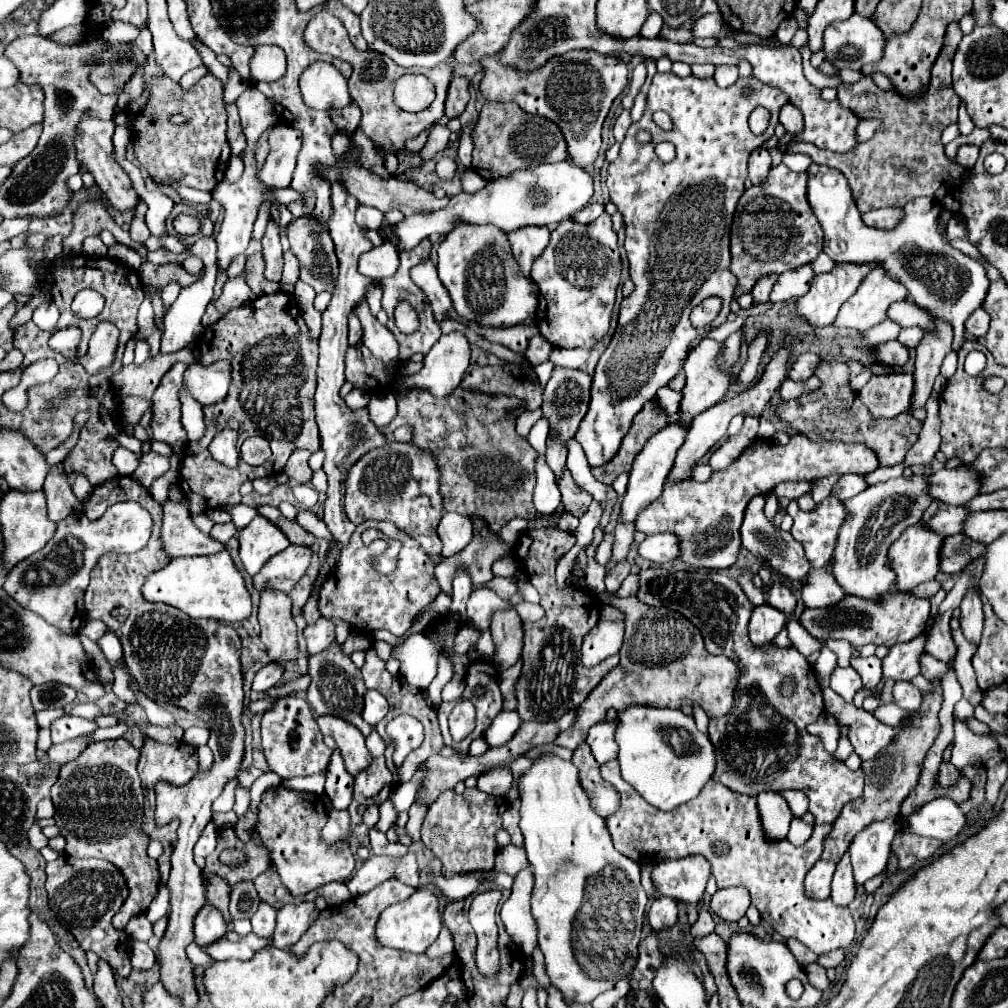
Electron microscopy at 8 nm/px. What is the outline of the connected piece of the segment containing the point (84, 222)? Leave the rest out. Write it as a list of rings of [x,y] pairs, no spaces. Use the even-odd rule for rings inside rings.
[[[88,199],[78,209],[78,213],[74,217],[74,229],[72,229],[72,233],[68,237],[64,237],[64,251],[66,251],[66,255],[80,255],[82,241],[86,237],[90,237],[90,235],[100,235],[106,229],[116,237],[118,243],[124,243],[124,245],[132,247],[146,261],[148,249],[142,247],[142,245],[138,245],[138,243],[134,243],[130,239],[130,233],[124,231],[124,229],[120,229],[114,223],[114,219],[108,215],[108,211],[106,211],[106,207],[102,205],[100,199]]]

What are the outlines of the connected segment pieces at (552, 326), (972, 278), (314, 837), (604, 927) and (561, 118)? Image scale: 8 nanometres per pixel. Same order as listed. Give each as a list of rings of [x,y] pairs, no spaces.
[[[602,213],[594,223],[580,225],[576,221],[560,223],[550,237],[548,247],[532,265],[532,279],[540,287],[538,309],[536,309],[536,323],[542,333],[554,347],[562,349],[592,349],[610,327],[612,309],[616,303],[616,289],[620,287],[620,273],[622,273],[622,259],[618,249],[618,235],[612,229],[612,219],[608,213]]]
[[[812,163],[808,167],[808,177],[808,201],[826,233],[824,253],[830,259],[836,259],[836,263],[878,263],[884,267],[892,279],[900,279],[900,283],[904,283],[918,307],[954,329],[954,349],[960,349],[964,343],[964,323],[978,307],[982,307],[990,279],[980,261],[954,249],[936,231],[940,203],[930,197],[918,197],[904,207],[904,223],[900,223],[900,227],[882,231],[864,225],[848,181],[840,171]]]
[[[284,787],[268,789],[260,803],[260,821],[256,833],[264,849],[268,851],[272,865],[276,867],[282,885],[290,895],[306,895],[324,883],[346,883],[354,873],[354,857],[350,847],[340,843],[338,847],[324,847],[320,843],[320,829],[326,823],[326,805],[322,797],[312,793],[290,791]]]
[[[554,753],[534,759],[532,769],[520,775],[520,799],[520,829],[528,861],[534,869],[532,913],[538,927],[538,947],[546,957],[548,977],[562,991],[564,999],[590,1003],[626,979],[638,961],[638,945],[648,907],[646,891],[640,885],[640,865],[614,849],[606,823],[592,811],[588,795],[580,785],[578,769],[570,761]]]
[[[568,51],[548,61],[542,69],[524,75],[522,71],[502,67],[494,53],[482,61],[482,67],[486,73],[480,91],[488,101],[514,101],[526,113],[536,113],[554,121],[568,139],[570,163],[588,167],[596,161],[602,145],[602,123],[614,99],[628,85],[628,67],[622,59],[596,59],[596,53]]]

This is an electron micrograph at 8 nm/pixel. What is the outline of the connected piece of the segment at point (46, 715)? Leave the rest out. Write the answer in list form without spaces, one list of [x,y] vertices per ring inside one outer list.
[[[48,707],[36,713],[36,720],[40,728],[50,728],[52,722],[64,715],[64,710]]]

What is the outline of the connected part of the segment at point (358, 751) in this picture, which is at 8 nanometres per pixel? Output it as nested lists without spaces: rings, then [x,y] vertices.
[[[324,715],[318,717],[318,727],[326,737],[332,737],[341,751],[342,759],[346,763],[346,769],[356,775],[358,771],[362,771],[364,767],[370,765],[372,757],[364,745],[364,735],[360,733],[358,727],[354,727],[352,723],[346,723],[340,717],[332,717],[332,715]]]

